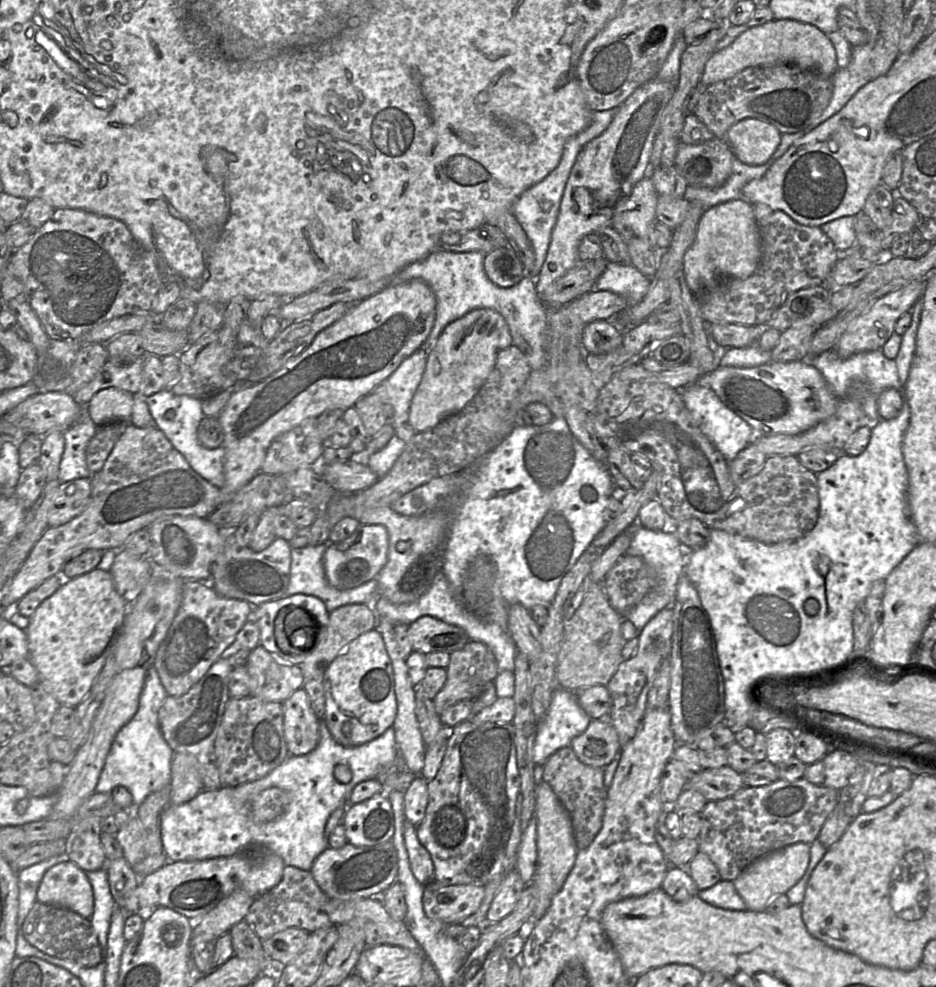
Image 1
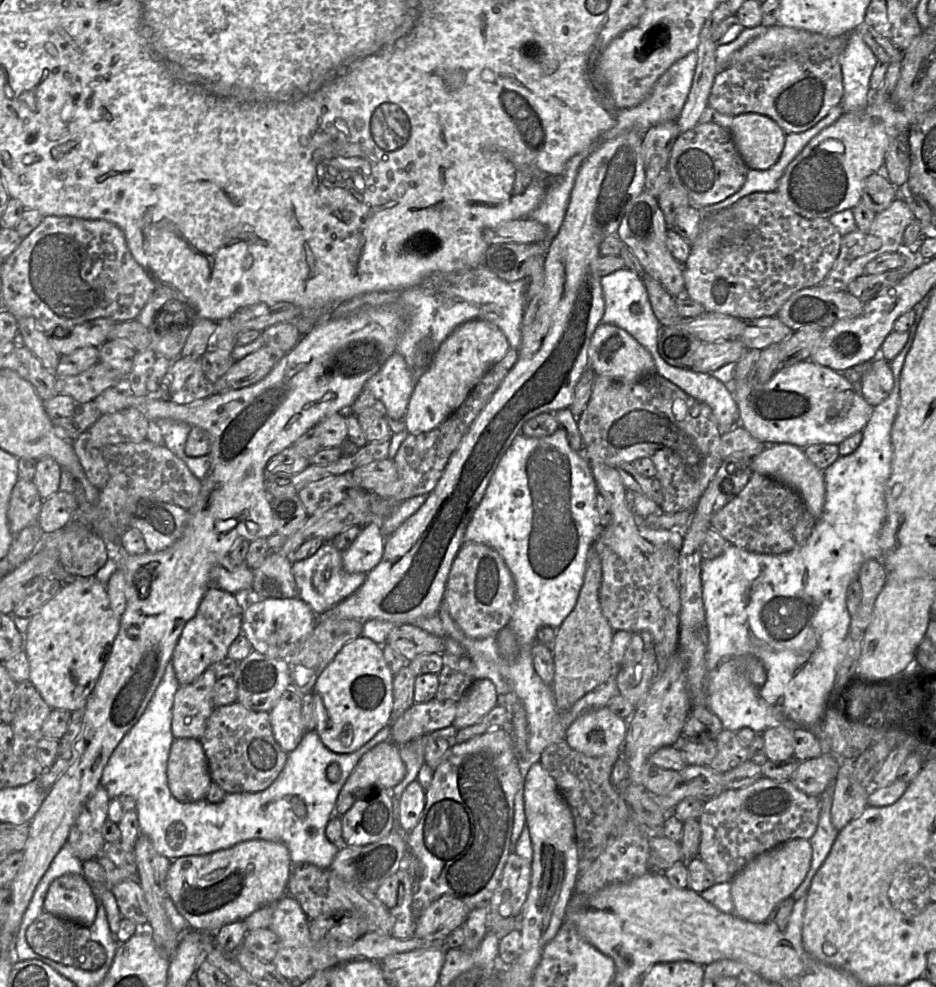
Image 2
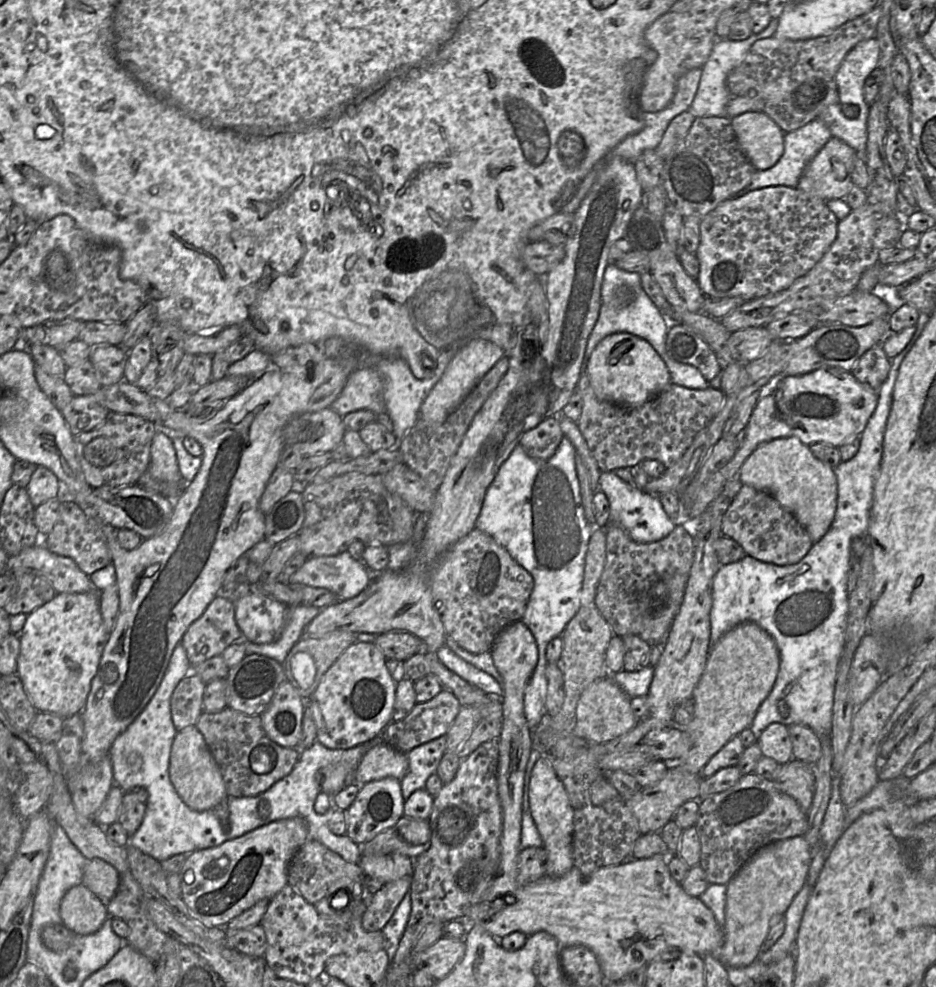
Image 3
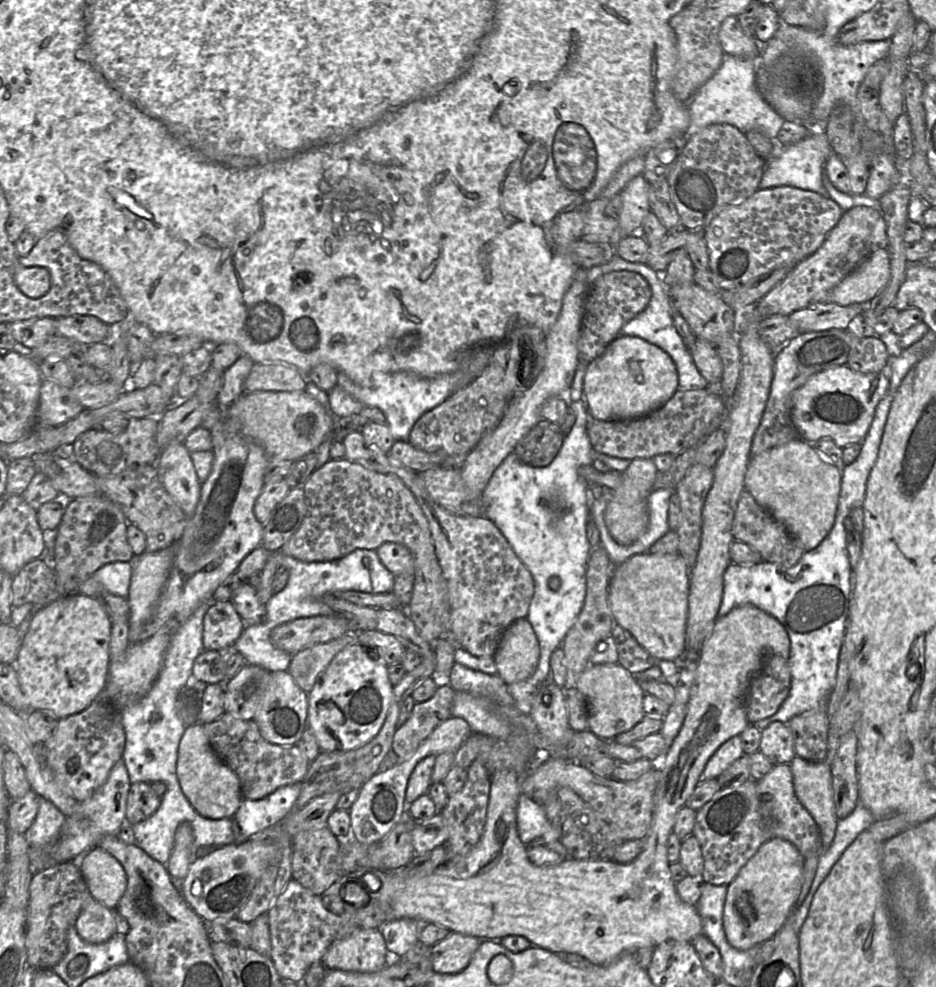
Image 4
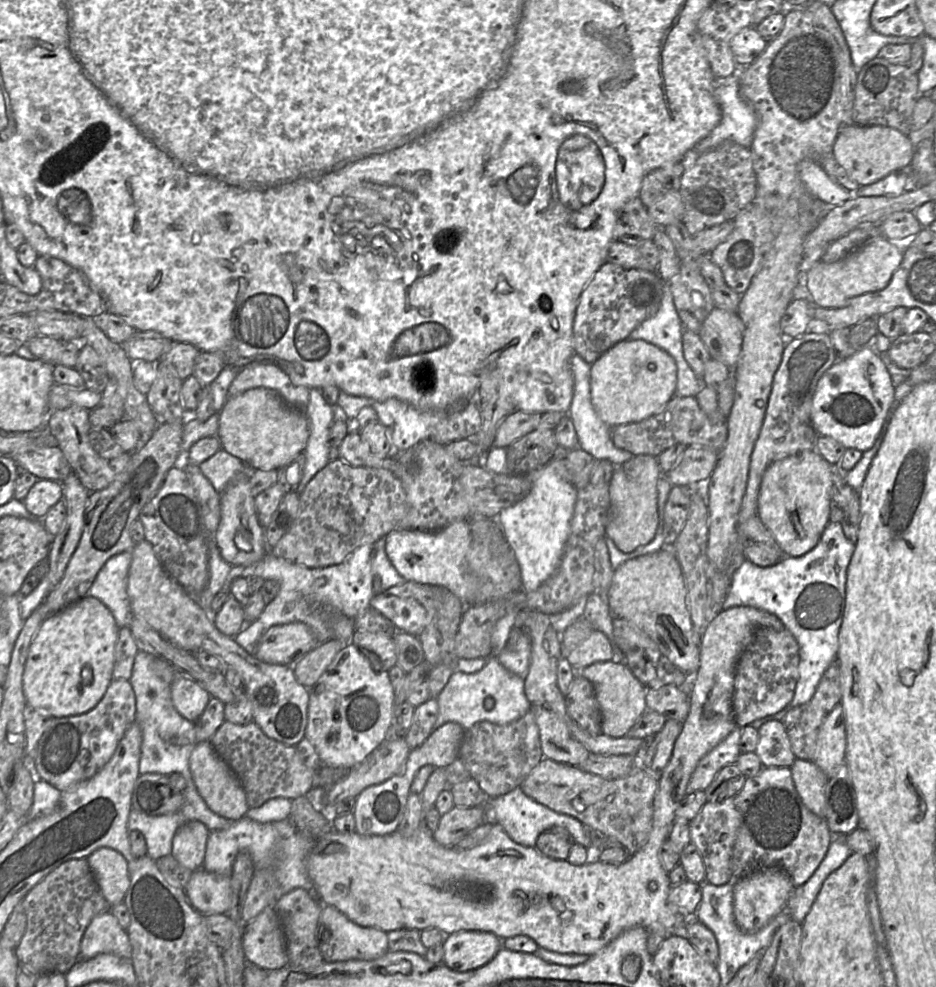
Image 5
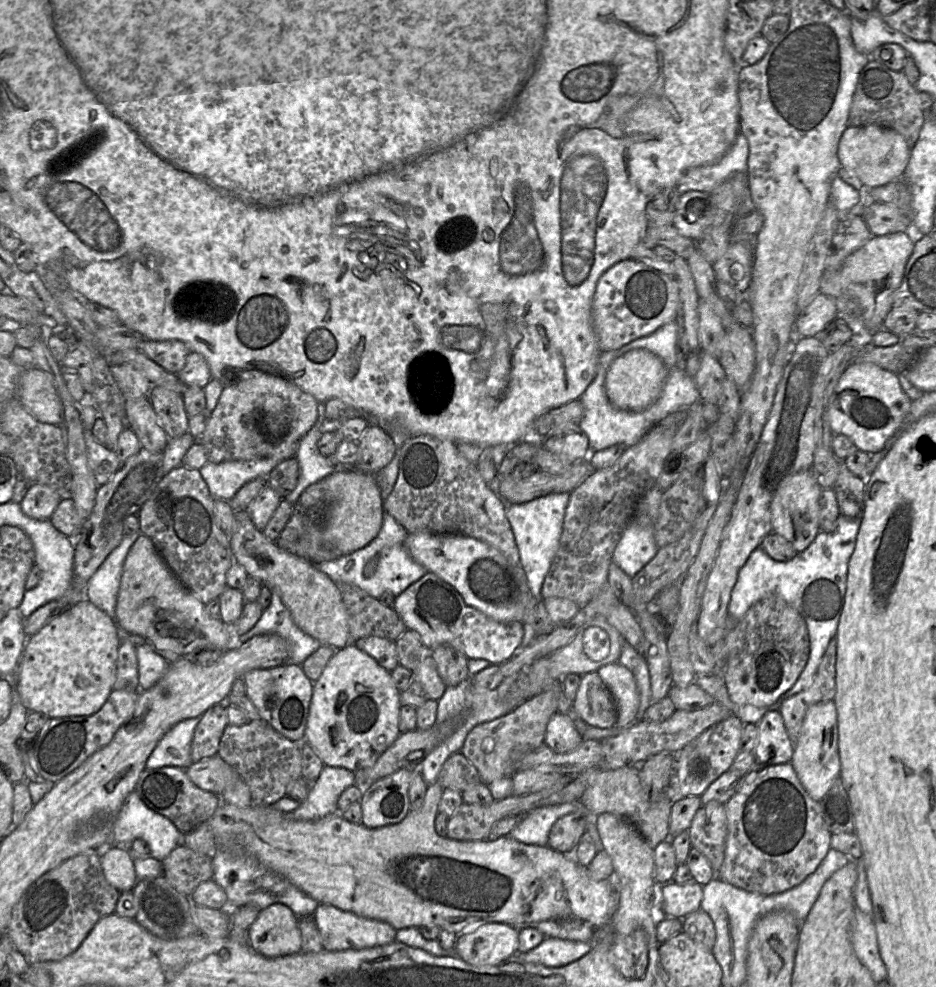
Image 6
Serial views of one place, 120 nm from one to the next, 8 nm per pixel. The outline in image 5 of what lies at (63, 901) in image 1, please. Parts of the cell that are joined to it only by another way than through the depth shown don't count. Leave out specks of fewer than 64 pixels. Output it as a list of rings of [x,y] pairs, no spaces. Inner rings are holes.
[[[111,911],[100,913],[92,919],[83,934],[79,959],[90,959],[101,953],[112,953],[128,959],[131,959],[132,955],[132,947],[127,929],[121,927]]]

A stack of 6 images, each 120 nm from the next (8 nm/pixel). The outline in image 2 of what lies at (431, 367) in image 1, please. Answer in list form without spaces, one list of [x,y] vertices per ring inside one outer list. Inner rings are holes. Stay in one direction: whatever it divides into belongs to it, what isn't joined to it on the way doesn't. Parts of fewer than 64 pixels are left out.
[[[485,320],[459,325],[439,346],[429,367],[416,382],[405,413],[408,434],[428,432],[439,426],[466,400],[486,372],[510,349],[502,330]]]

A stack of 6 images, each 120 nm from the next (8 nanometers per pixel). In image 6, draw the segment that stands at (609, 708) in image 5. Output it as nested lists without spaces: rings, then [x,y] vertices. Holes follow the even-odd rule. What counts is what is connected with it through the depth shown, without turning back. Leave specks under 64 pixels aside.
[[[619,662],[606,664],[597,673],[612,693],[618,708],[616,727],[623,729],[637,721],[639,692],[633,674]]]

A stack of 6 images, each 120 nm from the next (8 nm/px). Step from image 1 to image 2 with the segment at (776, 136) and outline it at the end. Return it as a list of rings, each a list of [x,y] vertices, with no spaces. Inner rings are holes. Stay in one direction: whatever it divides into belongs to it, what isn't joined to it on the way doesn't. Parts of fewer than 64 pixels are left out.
[[[757,113],[735,116],[729,131],[749,169],[767,170],[779,159],[786,133],[775,121]]]

